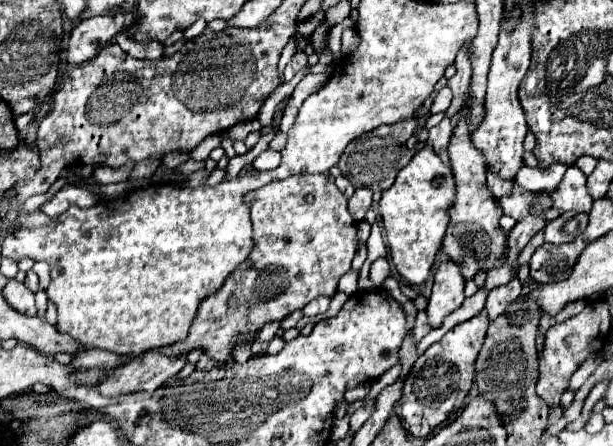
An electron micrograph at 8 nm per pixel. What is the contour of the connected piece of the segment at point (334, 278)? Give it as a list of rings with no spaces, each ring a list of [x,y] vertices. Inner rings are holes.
[[[293,175],[291,179],[267,183],[261,189],[243,195],[243,201],[251,205],[253,249],[249,257],[225,279],[219,291],[203,299],[187,339],[163,347],[167,355],[179,355],[183,351],[203,347],[211,359],[225,361],[227,357],[231,357],[231,343],[235,341],[237,333],[255,335],[255,331],[259,331],[265,323],[285,319],[289,313],[303,309],[319,295],[333,297],[337,281],[351,269],[351,261],[359,245],[357,221],[347,211],[347,197],[325,175]],[[309,193],[313,195],[311,203],[305,201]]]

